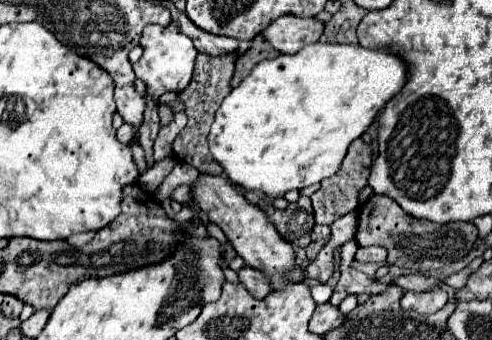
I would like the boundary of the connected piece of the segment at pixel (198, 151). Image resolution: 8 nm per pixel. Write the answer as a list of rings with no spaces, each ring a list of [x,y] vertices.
[[[198,54],[196,58],[196,70],[194,70],[194,78],[190,82],[190,86],[180,92],[180,100],[186,104],[186,116],[188,116],[188,124],[186,128],[178,134],[178,138],[174,140],[172,148],[174,148],[174,154],[178,156],[178,160],[194,166],[198,172],[210,172],[210,174],[222,174],[222,168],[218,162],[212,160],[210,152],[208,152],[208,132],[210,132],[210,126],[214,122],[214,112],[216,108],[220,106],[220,102],[230,94],[230,80],[232,80],[232,74],[234,74],[234,62],[236,58],[226,54],[226,56],[220,56],[214,58],[212,56],[206,56],[206,54]]]

